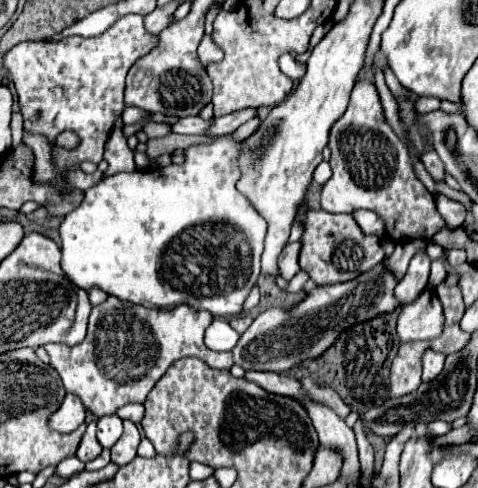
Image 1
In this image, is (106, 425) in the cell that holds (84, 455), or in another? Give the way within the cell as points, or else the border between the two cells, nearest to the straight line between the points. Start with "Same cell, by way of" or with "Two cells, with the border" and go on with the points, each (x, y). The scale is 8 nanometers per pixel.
Two cells, with the border (96, 422), (96, 437), (99, 441), (99, 444), (105, 449), (105, 451)

